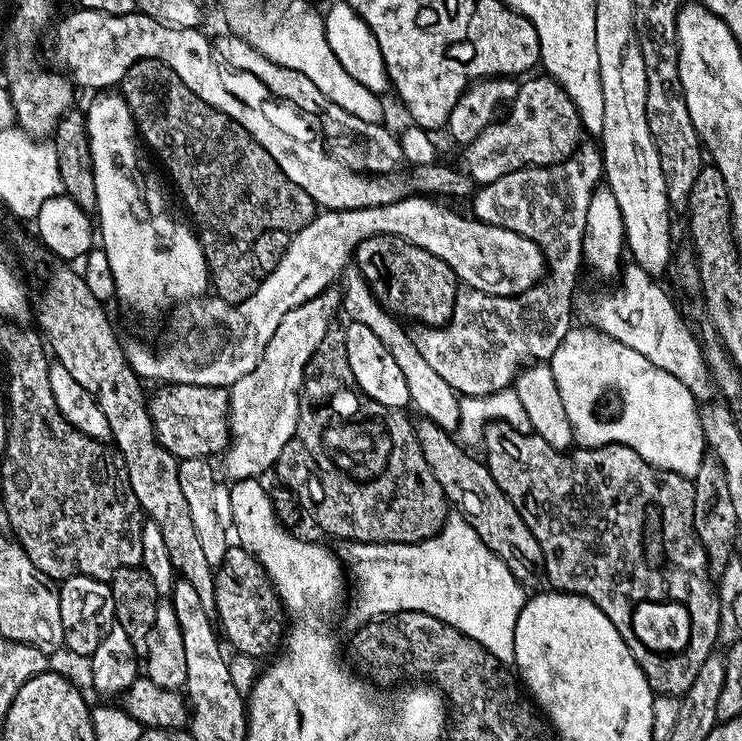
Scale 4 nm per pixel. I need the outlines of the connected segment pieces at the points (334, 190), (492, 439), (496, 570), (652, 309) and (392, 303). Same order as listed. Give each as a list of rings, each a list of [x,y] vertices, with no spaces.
[[[77,7],[75,11],[70,13],[56,28],[56,56],[60,59],[61,66],[59,65],[59,67],[67,73],[77,89],[100,88],[96,90],[108,90],[111,89],[108,88],[111,84],[112,87],[119,85],[126,74],[126,70],[130,70],[130,66],[134,62],[139,60],[161,60],[166,62],[166,66],[170,66],[170,70],[174,70],[174,74],[178,74],[178,78],[182,78],[182,82],[186,82],[186,86],[190,86],[190,90],[194,90],[194,94],[198,94],[198,98],[202,98],[202,102],[214,106],[214,110],[218,110],[222,114],[229,116],[231,120],[239,122],[263,146],[270,158],[273,158],[274,162],[278,164],[279,169],[286,174],[286,178],[290,178],[296,186],[301,186],[302,190],[310,194],[310,198],[315,201],[317,207],[325,211],[345,212],[346,210],[364,209],[370,206],[389,205],[390,202],[400,201],[413,192],[438,198],[454,196],[456,198],[465,198],[465,200],[475,195],[478,185],[474,183],[469,175],[464,173],[463,169],[457,167],[455,169],[452,166],[442,164],[442,162],[432,162],[409,167],[407,169],[408,174],[404,175],[402,180],[394,172],[374,175],[365,174],[366,176],[364,176],[342,161],[328,156],[314,145],[308,144],[286,132],[272,121],[262,109],[255,108],[252,104],[247,104],[238,93],[232,92],[227,78],[224,77],[226,75],[225,69],[214,51],[213,41],[211,39],[207,40],[200,28],[171,28],[162,22],[154,22],[154,18],[144,16],[141,12],[135,10],[128,12],[125,16],[115,16],[114,14],[106,14],[105,12],[82,7]]]
[[[489,422],[484,425],[482,433],[482,441],[484,440],[483,459],[486,461],[490,474],[494,478],[494,482],[498,482],[498,486],[506,494],[506,498],[510,498],[510,502],[514,502],[514,506],[518,510],[518,514],[522,514],[522,522],[526,522],[526,526],[530,526],[530,534],[534,534],[534,538],[538,538],[538,546],[542,546],[542,554],[544,555],[544,574],[547,583],[558,592],[573,592],[575,596],[584,596],[590,602],[594,602],[594,606],[598,606],[602,610],[602,614],[606,614],[606,618],[610,618],[610,622],[614,622],[614,626],[618,630],[618,634],[622,634],[622,638],[626,642],[626,646],[634,658],[638,662],[638,666],[642,666],[642,670],[646,674],[646,678],[650,682],[653,693],[663,694],[665,696],[681,697],[686,690],[690,690],[690,682],[694,682],[694,678],[698,675],[698,670],[702,670],[702,662],[706,662],[706,658],[717,647],[716,635],[720,632],[720,604],[716,601],[716,596],[712,593],[713,577],[709,575],[707,554],[701,546],[699,539],[696,537],[694,530],[694,488],[693,481],[687,476],[679,476],[670,470],[662,470],[655,468],[650,462],[646,462],[636,451],[625,444],[604,444],[600,448],[581,447],[576,456],[576,468],[567,460],[565,453],[561,449],[550,446],[550,442],[546,442],[541,436],[537,436],[528,430],[512,428],[509,424],[499,422]]]
[[[459,514],[449,515],[445,520],[440,531],[434,533],[430,538],[426,538],[417,544],[363,544],[357,540],[345,543],[344,549],[339,549],[338,555],[346,569],[347,575],[350,577],[350,588],[356,593],[351,593],[350,608],[352,604],[352,620],[353,625],[363,626],[369,620],[375,620],[382,616],[388,616],[392,612],[421,612],[422,614],[430,614],[434,618],[438,618],[442,622],[446,622],[450,626],[454,626],[454,630],[458,630],[462,634],[466,634],[466,638],[474,638],[474,642],[478,642],[489,652],[494,654],[494,658],[498,658],[501,664],[508,666],[515,661],[514,654],[514,626],[518,622],[518,614],[522,610],[526,599],[526,589],[517,582],[514,574],[510,574],[510,570],[506,570],[506,566],[502,562],[502,558],[498,558],[490,550],[490,546],[486,546],[486,542],[482,542],[482,538],[478,538],[478,534],[474,530],[474,526],[470,526],[470,522]]]
[[[634,262],[627,268],[628,265],[619,273],[620,285],[617,288],[610,289],[605,296],[588,296],[581,304],[579,301],[578,312],[584,315],[583,323],[630,346],[630,350],[638,350],[638,354],[654,362],[658,370],[674,374],[674,378],[678,378],[678,382],[682,382],[697,401],[707,401],[711,397],[708,395],[714,392],[714,385],[704,362],[701,341],[684,325],[675,302],[668,297],[659,279],[646,274]]]
[[[371,236],[356,248],[354,264],[360,275],[368,281],[368,287],[376,295],[377,302],[397,317],[403,318],[405,321],[417,320],[415,323],[420,326],[443,326],[452,317],[458,281],[456,275],[450,270],[450,266],[446,266],[446,262],[442,262],[442,258],[434,258],[434,254],[397,236]]]

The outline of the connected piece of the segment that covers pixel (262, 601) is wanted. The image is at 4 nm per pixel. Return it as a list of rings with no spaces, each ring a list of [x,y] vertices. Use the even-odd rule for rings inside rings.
[[[232,546],[215,573],[216,607],[218,616],[224,619],[222,632],[226,640],[228,635],[229,642],[244,656],[264,656],[272,651],[275,653],[282,644],[280,623],[286,620],[286,612],[264,568],[244,548]]]

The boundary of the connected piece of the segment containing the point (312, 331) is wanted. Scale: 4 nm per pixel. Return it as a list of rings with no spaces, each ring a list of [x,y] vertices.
[[[329,286],[313,300],[294,306],[294,310],[278,322],[278,330],[274,330],[274,338],[270,338],[258,366],[254,366],[246,378],[238,378],[238,382],[231,385],[228,398],[230,439],[222,453],[224,472],[231,481],[257,479],[263,477],[267,468],[268,471],[275,469],[276,459],[302,424],[300,391],[304,388],[304,371],[312,355],[319,350],[332,324],[332,315],[336,308],[338,312],[341,304],[341,293]]]

